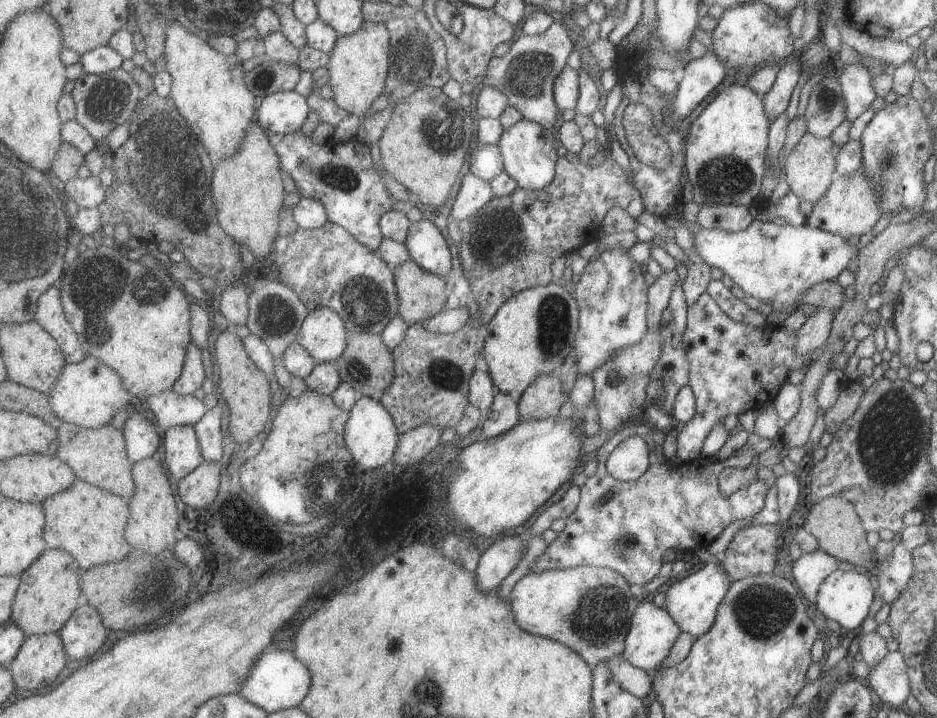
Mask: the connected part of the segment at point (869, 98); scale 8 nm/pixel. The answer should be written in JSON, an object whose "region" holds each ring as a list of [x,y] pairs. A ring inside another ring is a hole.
{"region":[[[863,62],[846,65],[839,78],[846,106],[846,120],[850,124],[870,108],[877,97],[872,87],[873,70]]]}

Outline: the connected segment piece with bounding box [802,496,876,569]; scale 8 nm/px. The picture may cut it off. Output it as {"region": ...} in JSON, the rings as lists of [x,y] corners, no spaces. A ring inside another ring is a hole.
{"region":[[[830,496],[816,502],[808,513],[808,518],[802,527],[817,540],[819,549],[844,562],[849,562],[857,568],[868,569],[874,565],[875,549],[868,545],[867,533],[860,516],[856,513],[854,504],[840,496]]]}

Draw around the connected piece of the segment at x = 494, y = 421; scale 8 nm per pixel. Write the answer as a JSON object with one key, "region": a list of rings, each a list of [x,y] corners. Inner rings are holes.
{"region":[[[500,391],[483,427],[483,438],[498,438],[522,423],[520,400]]]}

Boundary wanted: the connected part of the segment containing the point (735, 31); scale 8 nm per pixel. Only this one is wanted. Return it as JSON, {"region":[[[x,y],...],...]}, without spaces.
{"region":[[[762,2],[740,4],[724,10],[718,26],[712,32],[712,39],[711,49],[727,70],[740,66],[781,65],[795,57],[795,38],[786,20],[780,20],[778,14]]]}

